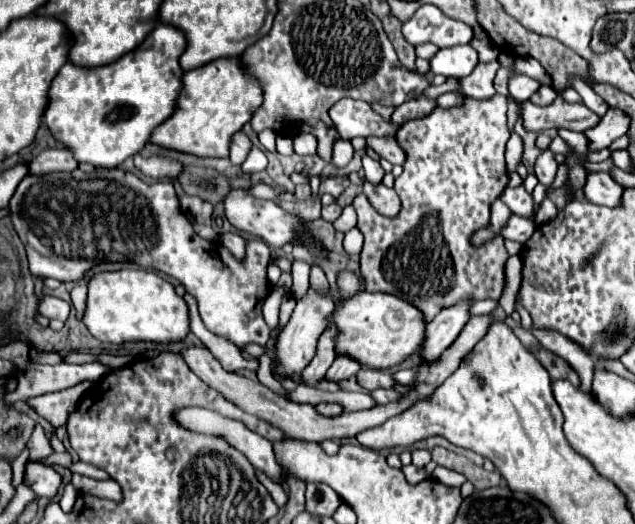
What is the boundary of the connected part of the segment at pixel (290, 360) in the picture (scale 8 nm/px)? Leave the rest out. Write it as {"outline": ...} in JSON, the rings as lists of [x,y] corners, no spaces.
{"outline":[[[307,291],[307,295],[303,295],[295,309],[293,315],[287,323],[287,327],[281,331],[277,343],[275,343],[275,373],[281,379],[293,377],[295,373],[303,371],[305,365],[309,365],[309,361],[315,357],[317,351],[317,339],[321,337],[321,333],[327,329],[327,315],[335,309],[335,301],[331,297],[319,295],[315,291]]]}

